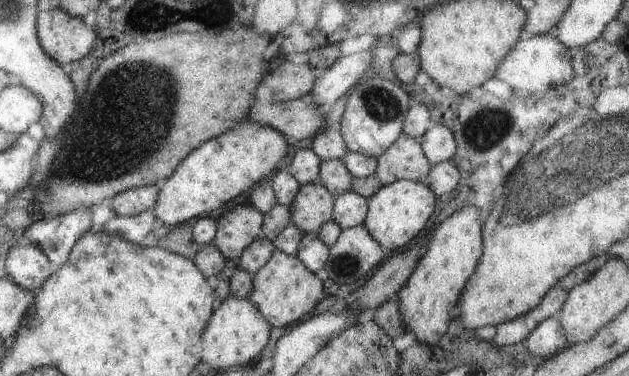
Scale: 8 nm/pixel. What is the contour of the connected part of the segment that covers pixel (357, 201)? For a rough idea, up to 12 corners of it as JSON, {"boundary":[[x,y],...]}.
{"boundary":[[350,189],[332,203],[340,228],[361,226],[366,199]]}

